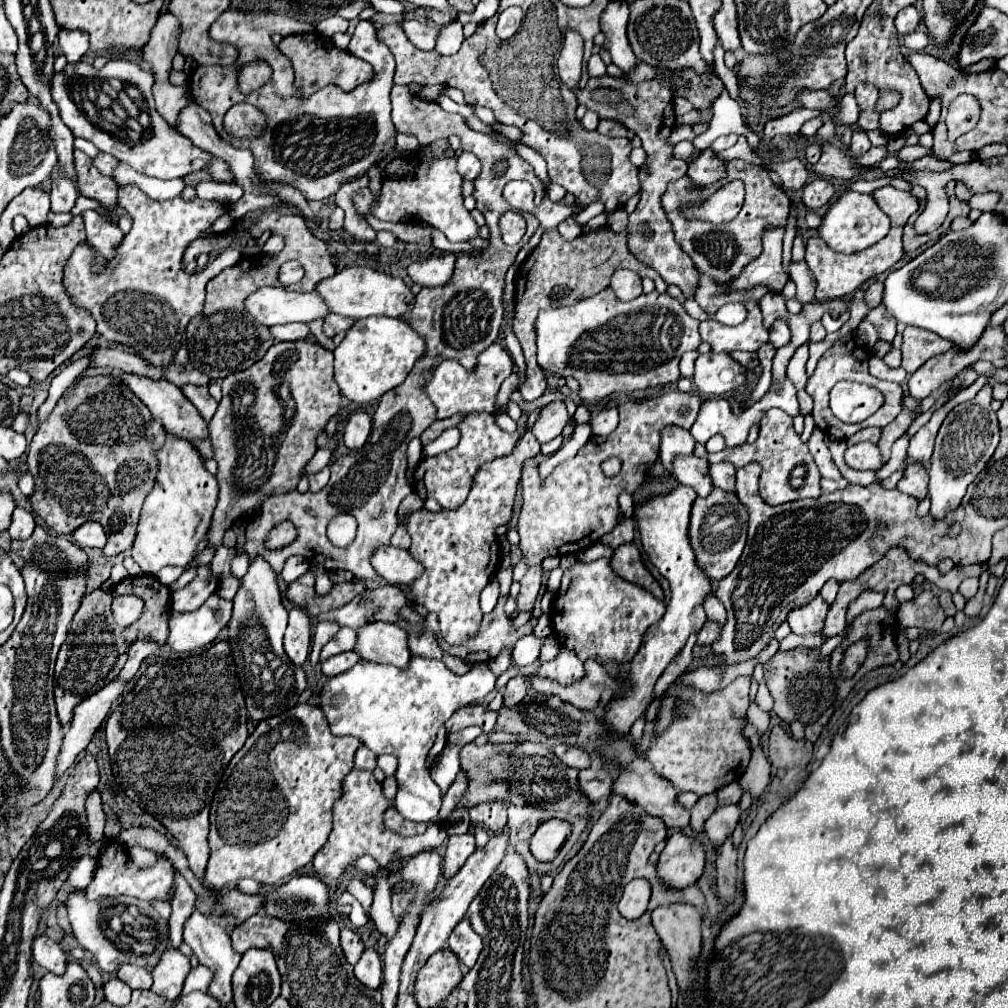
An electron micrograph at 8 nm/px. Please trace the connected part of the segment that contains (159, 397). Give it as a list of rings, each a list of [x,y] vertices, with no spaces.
[[[122,375],[120,379],[128,383],[130,391],[134,391],[134,395],[140,397],[140,401],[150,409],[150,413],[154,415],[154,419],[160,421],[160,423],[166,427],[168,433],[192,441],[204,459],[212,459],[212,457],[214,457],[212,443],[210,443],[208,423],[206,423],[204,417],[198,413],[198,409],[184,397],[184,393],[182,393],[180,387],[174,387],[174,383],[162,383],[162,381],[154,383],[154,381],[142,379],[140,375]]]

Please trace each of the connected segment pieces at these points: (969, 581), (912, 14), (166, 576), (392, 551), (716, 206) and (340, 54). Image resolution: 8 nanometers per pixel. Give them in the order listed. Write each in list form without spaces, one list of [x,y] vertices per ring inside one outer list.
[[[975,577],[966,578],[959,586],[958,591],[966,598],[972,598],[978,590],[979,579]]]
[[[906,7],[896,15],[896,29],[900,35],[916,31],[918,23],[920,23],[920,13],[916,11],[916,7]]]
[[[176,566],[163,567],[156,575],[156,579],[163,585],[170,586],[174,583],[187,568],[181,568]]]
[[[392,545],[378,547],[372,553],[370,563],[374,571],[392,585],[408,587],[418,575],[422,575],[422,565],[416,559],[412,559],[408,551],[392,547]]]
[[[730,181],[724,187],[720,187],[704,205],[688,207],[688,209],[684,209],[684,213],[690,217],[706,219],[716,225],[728,223],[742,209],[742,189],[744,187],[740,181]]]
[[[300,33],[300,35],[288,35],[284,37],[278,45],[278,51],[290,59],[292,67],[294,67],[294,75],[296,81],[294,85],[304,93],[304,95],[312,95],[316,91],[320,91],[326,85],[336,85],[344,91],[354,91],[360,83],[366,83],[372,79],[372,65],[362,61],[360,57],[354,57],[348,51],[342,51],[338,47],[334,47],[330,37],[318,35],[314,33]]]

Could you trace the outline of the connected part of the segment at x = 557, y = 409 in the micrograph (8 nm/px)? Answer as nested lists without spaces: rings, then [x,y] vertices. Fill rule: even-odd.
[[[560,401],[550,403],[540,413],[532,433],[534,433],[539,442],[549,442],[561,434],[570,418],[564,403],[560,403]]]

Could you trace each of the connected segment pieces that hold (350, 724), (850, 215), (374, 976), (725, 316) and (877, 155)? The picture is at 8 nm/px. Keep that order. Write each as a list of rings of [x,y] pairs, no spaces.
[[[412,655],[410,665],[406,669],[398,669],[392,665],[376,665],[376,663],[374,665],[356,663],[350,671],[330,677],[324,683],[324,689],[320,693],[320,707],[326,713],[334,735],[358,737],[376,755],[390,753],[390,755],[398,757],[396,809],[408,821],[430,823],[438,817],[440,801],[442,801],[438,785],[430,779],[430,765],[432,765],[434,757],[440,757],[440,753],[446,745],[446,727],[444,725],[458,709],[472,705],[472,703],[484,699],[490,691],[494,691],[496,679],[498,677],[490,671],[488,663],[476,663],[464,675],[452,673],[442,661],[424,659],[424,657],[416,657],[416,655]]]
[[[848,191],[828,209],[818,233],[828,243],[830,249],[840,251],[840,253],[858,253],[858,251],[864,251],[864,249],[876,245],[880,239],[884,239],[888,229],[890,229],[890,219],[878,207],[878,203],[872,195]]]
[[[374,949],[364,951],[362,959],[354,965],[354,975],[370,989],[378,989],[382,985],[382,963]]]
[[[728,303],[713,315],[713,319],[727,326],[736,326],[744,321],[747,314],[748,312],[743,304]]]
[[[872,147],[872,149],[870,149],[870,151],[866,151],[864,155],[856,157],[854,161],[856,161],[858,165],[870,167],[870,165],[876,165],[876,163],[880,163],[880,159],[882,159],[882,157],[886,157],[886,147]]]

